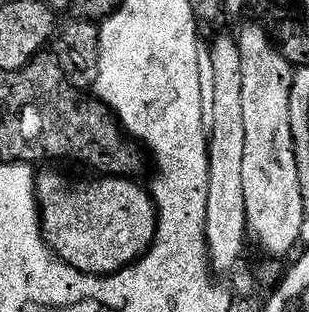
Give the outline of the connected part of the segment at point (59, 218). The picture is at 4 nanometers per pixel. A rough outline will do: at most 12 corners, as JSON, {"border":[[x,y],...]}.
{"border":[[127,177],[36,179],[45,243],[106,277],[155,239],[151,192]]}

